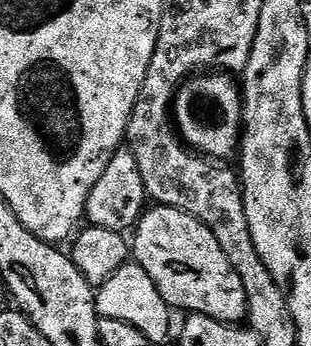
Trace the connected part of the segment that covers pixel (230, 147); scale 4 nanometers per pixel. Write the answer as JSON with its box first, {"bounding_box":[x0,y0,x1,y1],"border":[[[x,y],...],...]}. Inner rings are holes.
{"bounding_box":[172,71,242,159],"border":[[[221,71],[211,72],[209,75],[195,75],[182,82],[177,95],[174,96],[172,106],[172,120],[183,142],[195,153],[215,159],[230,159],[239,152],[242,140],[242,90],[239,82],[233,76]]]}

